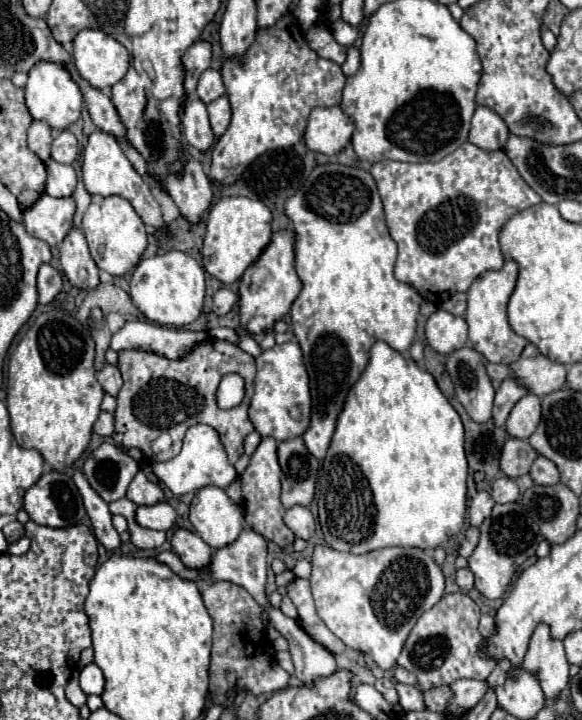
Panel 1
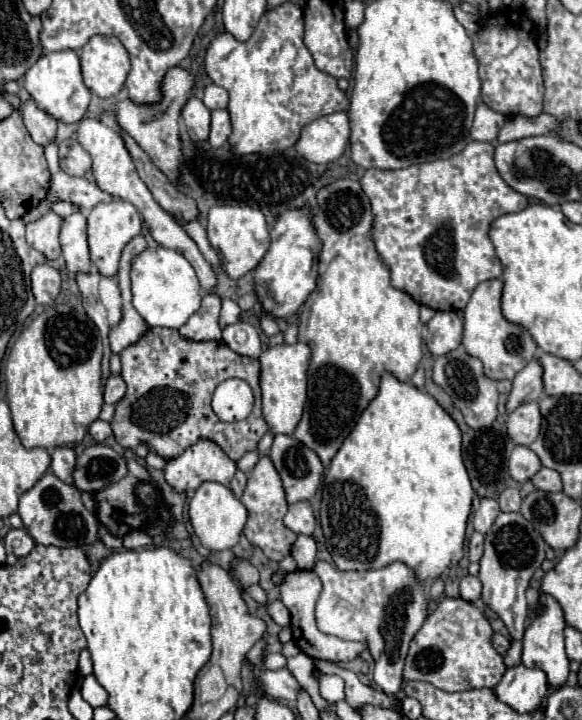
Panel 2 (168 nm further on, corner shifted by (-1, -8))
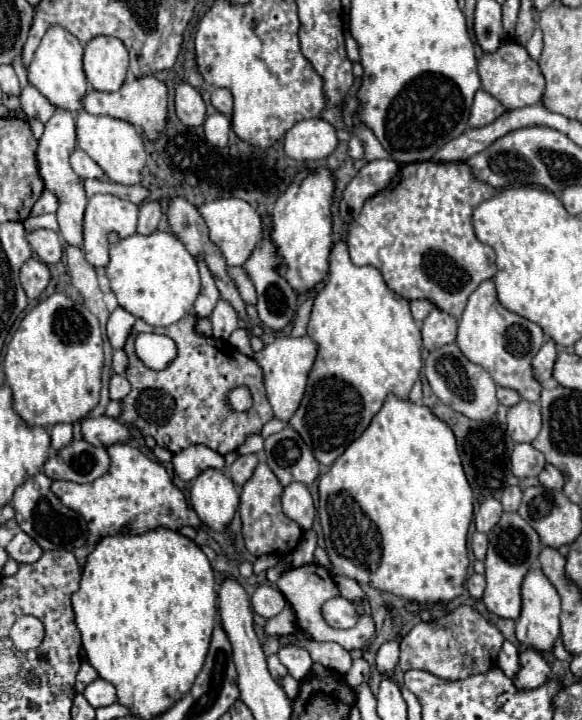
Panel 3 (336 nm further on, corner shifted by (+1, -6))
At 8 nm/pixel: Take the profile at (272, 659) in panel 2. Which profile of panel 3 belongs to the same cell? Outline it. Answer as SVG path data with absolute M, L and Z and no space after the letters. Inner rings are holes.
M280 645L278 649L278 659L280 663L288 669L288 673L296 679L302 681L310 675L310 667L312 667L312 659L308 655L308 651L300 645Z

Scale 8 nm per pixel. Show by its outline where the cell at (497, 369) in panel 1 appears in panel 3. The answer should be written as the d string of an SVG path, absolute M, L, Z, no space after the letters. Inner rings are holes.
M498 387L498 401L500 401L502 405L506 405L506 407L512 407L512 405L516 405L516 403L520 401L520 395L518 395L516 391L512 391L512 389Z

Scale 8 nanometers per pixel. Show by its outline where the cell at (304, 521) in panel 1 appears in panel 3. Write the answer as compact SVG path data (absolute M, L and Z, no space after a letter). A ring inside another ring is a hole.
M290 483L282 493L282 509L284 515L296 521L302 529L310 529L316 517L316 509L312 503L312 495L304 483Z

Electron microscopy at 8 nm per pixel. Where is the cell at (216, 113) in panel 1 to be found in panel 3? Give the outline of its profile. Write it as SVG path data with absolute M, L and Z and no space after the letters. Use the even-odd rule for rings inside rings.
M214 113L204 121L204 131L206 131L206 139L222 149L228 145L228 133L230 133L230 119L222 113Z

